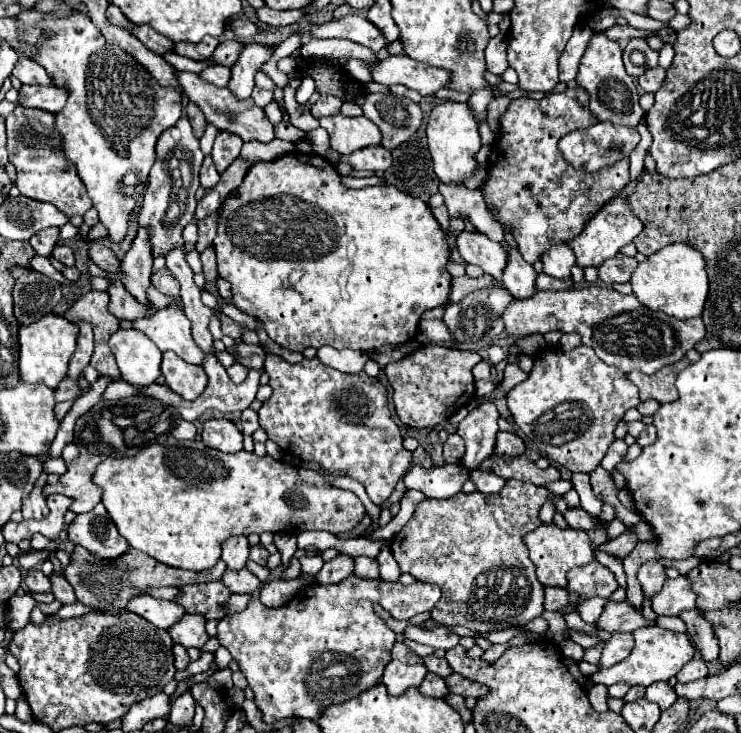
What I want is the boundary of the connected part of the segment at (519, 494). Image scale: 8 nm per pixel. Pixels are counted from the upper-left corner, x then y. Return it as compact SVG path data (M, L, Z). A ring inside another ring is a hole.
M507 480L503 490L491 496L459 492L453 498L423 500L417 506L413 518L391 540L389 548L401 572L441 588L443 596L431 610L433 622L491 632L521 626L541 616L543 586L535 576L523 536L541 526L539 510L549 500L547 496L549 492L541 486ZM489 572L493 576L487 576ZM481 574L487 576L485 588L477 586ZM527 606L533 606L533 614Z

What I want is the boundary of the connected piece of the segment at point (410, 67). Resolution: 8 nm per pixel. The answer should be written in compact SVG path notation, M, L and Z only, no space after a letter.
M389 56L375 66L369 66L369 70L375 82L385 86L403 84L417 90L421 96L433 96L451 80L451 72L445 68L431 68L427 64L411 60L409 56Z

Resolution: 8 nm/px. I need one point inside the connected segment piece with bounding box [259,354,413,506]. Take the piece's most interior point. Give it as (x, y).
(342, 421)

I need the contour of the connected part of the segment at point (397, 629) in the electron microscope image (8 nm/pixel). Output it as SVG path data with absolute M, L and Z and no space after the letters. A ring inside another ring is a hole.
M375 606L375 612L379 614L380 618L383 618L385 622L393 629L396 634L403 634L409 623L406 621L396 621L389 612L385 612L381 606Z

